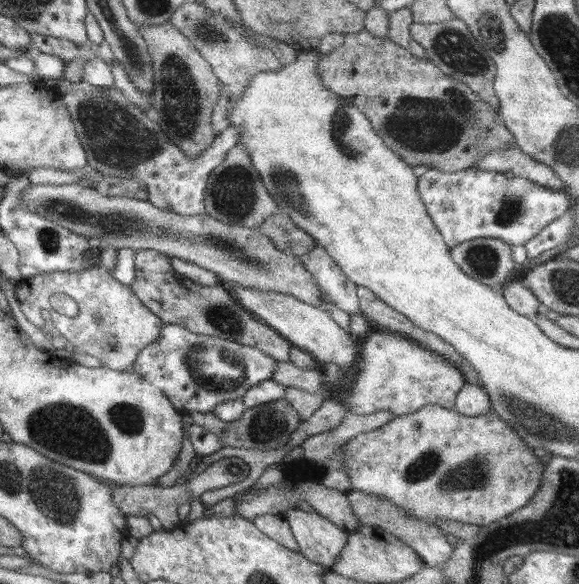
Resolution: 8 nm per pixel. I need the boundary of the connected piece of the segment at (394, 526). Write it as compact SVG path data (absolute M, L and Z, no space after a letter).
M347 490L344 493L351 504L353 514L359 518L359 525L381 528L397 535L401 541L405 541L409 547L413 547L419 553L427 566L443 566L449 560L452 545L449 544L446 535L435 524L425 522L425 520L409 514L405 508L397 506L387 498L359 490Z

